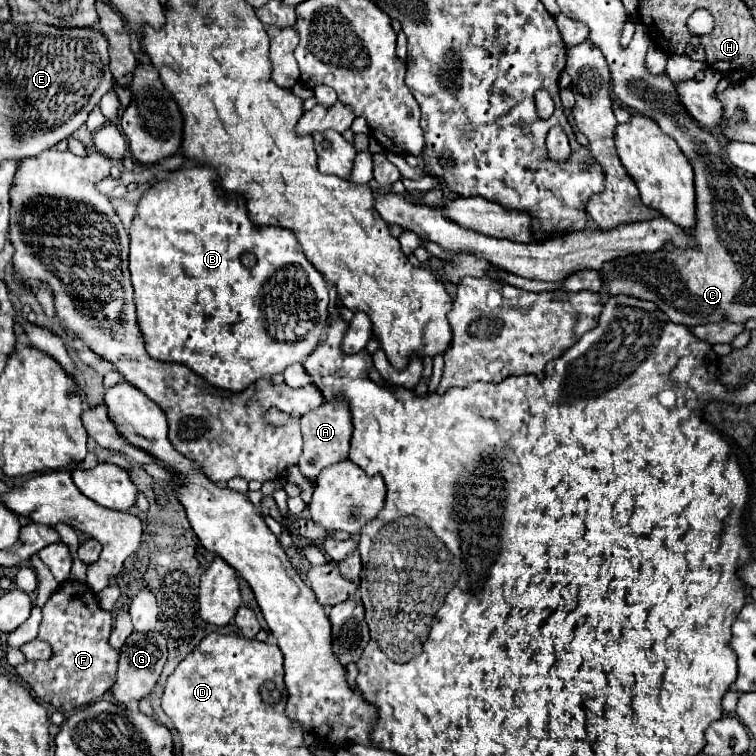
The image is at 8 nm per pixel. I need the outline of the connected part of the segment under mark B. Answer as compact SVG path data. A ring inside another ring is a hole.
M195 166L195 168L183 168L175 170L169 174L167 180L157 182L151 186L143 198L139 200L135 218L129 228L131 236L131 250L129 250L129 272L131 272L131 282L135 288L135 306L137 306L137 322L139 330L143 334L143 342L147 346L147 352L163 362L179 362L191 368L195 374L205 378L209 384L221 388L221 390L231 390L231 392L241 392L249 384L253 384L259 378L271 378L273 374L281 374L287 366L303 362L319 344L321 334L327 326L327 304L329 304L329 294L327 294L327 282L319 270L307 260L303 254L295 234L287 228L259 228L249 220L247 216L247 206L245 198L241 194L227 194L219 186L215 186L215 172L209 166ZM243 254L255 254L257 262L255 266L247 268L241 262Z

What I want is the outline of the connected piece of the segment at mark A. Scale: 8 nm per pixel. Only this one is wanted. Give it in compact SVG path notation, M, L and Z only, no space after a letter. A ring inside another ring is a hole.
M335 398L331 402L325 402L323 406L319 406L317 410L307 412L301 418L301 432L305 438L305 446L303 446L303 454L299 458L299 470L309 476L311 480L317 478L317 474L325 468L331 466L339 460L345 460L349 454L349 440L351 440L351 416L349 416L349 408L347 402L343 398Z

